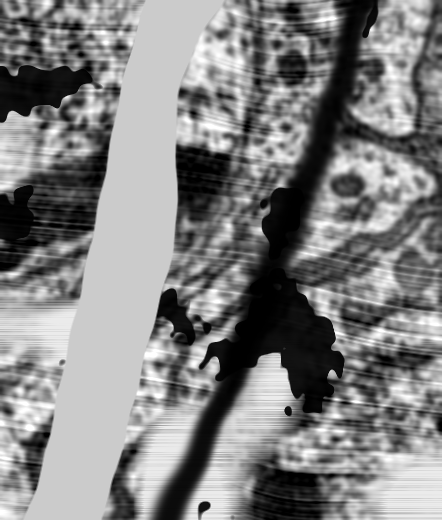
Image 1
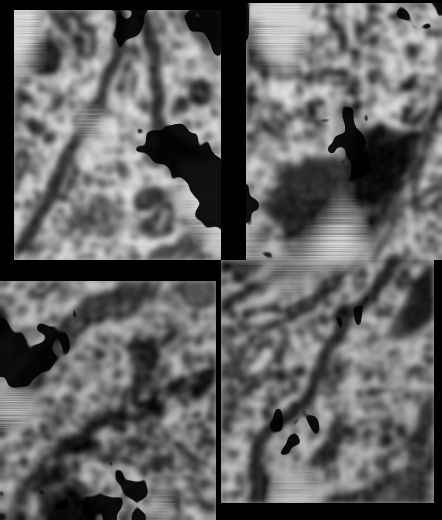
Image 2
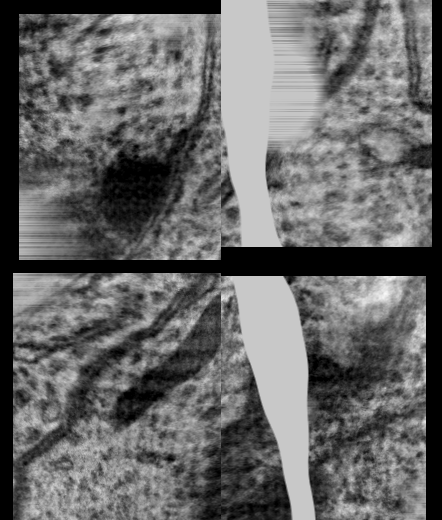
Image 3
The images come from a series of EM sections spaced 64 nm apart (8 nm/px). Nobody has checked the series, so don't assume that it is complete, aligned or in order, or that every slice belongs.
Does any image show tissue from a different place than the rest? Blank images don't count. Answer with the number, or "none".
none

